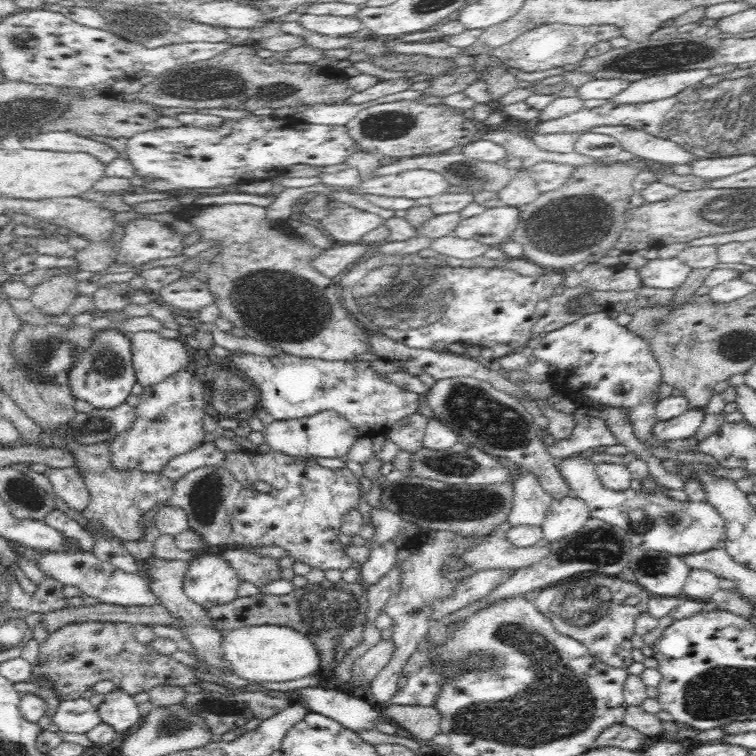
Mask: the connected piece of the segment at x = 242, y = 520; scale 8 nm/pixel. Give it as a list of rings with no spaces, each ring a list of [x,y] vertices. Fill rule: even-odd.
[[[213,440],[202,442],[198,448],[174,458],[166,464],[161,474],[170,480],[177,481],[198,468],[208,466],[226,469],[238,483],[242,486],[246,485],[236,498],[235,510],[231,518],[231,534],[227,541],[229,546],[242,550],[247,550],[249,547],[277,546],[286,550],[288,558],[307,564],[312,569],[323,571],[338,569],[342,572],[354,565],[353,560],[346,555],[338,540],[343,517],[349,511],[357,509],[362,498],[362,484],[349,469],[345,467],[342,470],[329,470],[324,466],[319,466],[313,460],[307,460],[306,457],[287,456],[272,450],[265,454],[251,453],[248,450],[223,452],[219,451]],[[255,481],[270,484],[270,492],[266,492],[266,494],[257,492],[250,486],[250,483]]]

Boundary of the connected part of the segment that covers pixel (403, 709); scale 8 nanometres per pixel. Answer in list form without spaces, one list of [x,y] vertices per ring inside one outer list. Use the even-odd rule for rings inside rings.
[[[388,703],[384,708],[385,716],[392,718],[394,724],[398,722],[419,742],[429,743],[441,732],[441,714],[435,706],[400,706]]]

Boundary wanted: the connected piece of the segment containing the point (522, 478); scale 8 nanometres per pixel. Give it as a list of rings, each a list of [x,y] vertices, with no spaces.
[[[523,471],[513,481],[513,508],[507,519],[510,527],[541,526],[553,498],[540,486],[538,478]]]

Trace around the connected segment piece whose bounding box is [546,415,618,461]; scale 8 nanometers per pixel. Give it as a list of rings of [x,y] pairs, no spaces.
[[[587,415],[584,420],[576,422],[570,438],[557,440],[554,445],[546,446],[546,452],[559,461],[593,448],[612,446],[617,443],[612,431],[602,419]]]

